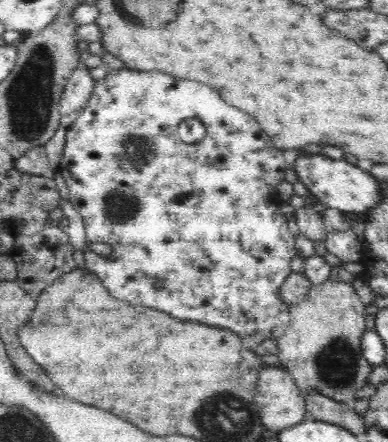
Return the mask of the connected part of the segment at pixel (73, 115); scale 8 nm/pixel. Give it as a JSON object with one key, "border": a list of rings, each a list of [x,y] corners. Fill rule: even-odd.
{"border":[[[81,65],[74,70],[74,74],[68,78],[59,104],[62,126],[67,128],[78,119],[88,100],[92,98],[96,82],[97,80],[90,76],[90,69],[87,67]]]}

